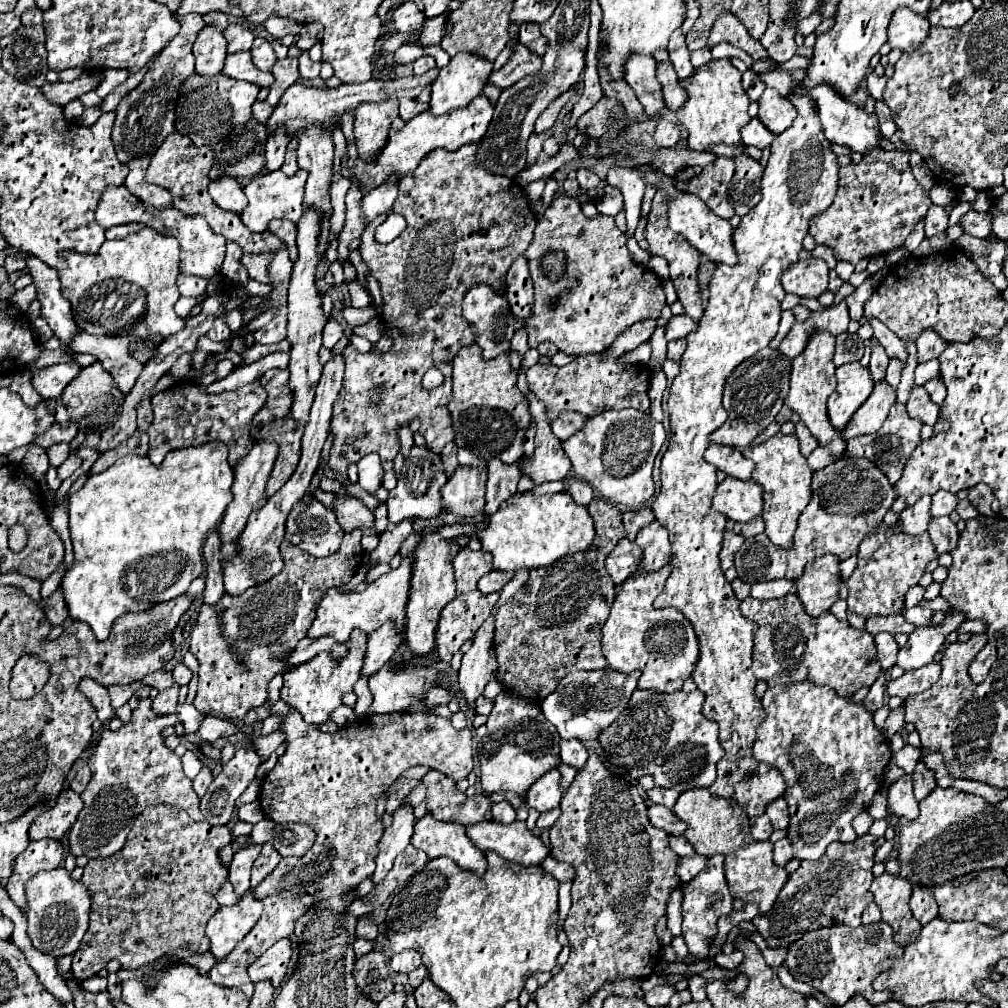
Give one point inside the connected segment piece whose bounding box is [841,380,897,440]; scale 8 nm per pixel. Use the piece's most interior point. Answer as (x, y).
(867, 420)

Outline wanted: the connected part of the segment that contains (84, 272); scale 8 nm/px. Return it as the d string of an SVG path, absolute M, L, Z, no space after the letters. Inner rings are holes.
M143 228L125 240L107 240L97 254L63 252L65 268L59 272L61 294L71 302L73 318L77 326L89 334L129 334L141 340L149 340L155 334L171 336L179 332L185 322L173 310L179 300L175 280L179 276L179 242L171 236L161 236L151 228Z

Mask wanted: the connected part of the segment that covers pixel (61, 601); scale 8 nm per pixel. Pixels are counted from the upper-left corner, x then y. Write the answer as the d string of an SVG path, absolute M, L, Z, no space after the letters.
M59 586L49 598L45 598L43 604L45 604L43 612L47 614L47 620L49 620L53 626L61 624L61 622L67 618L67 606L65 606L65 598L63 598L61 586Z

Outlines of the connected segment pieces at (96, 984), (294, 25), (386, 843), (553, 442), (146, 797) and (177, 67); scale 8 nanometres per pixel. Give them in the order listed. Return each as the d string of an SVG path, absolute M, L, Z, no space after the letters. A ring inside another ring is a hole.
M99 976L87 978L87 980L83 980L83 988L89 992L105 992L107 990L107 978L99 978Z
M271 16L265 24L265 30L275 36L275 38L283 38L285 34L293 34L297 36L301 32L301 24L299 22L293 22L293 20L285 20L285 18L279 18L279 16Z
M399 806L397 812L393 814L393 824L383 832L381 842L377 846L379 848L379 854L375 858L377 870L371 876L373 884L379 884L387 876L395 856L409 846L411 836L413 836L413 810Z
M531 392L527 394L527 398L531 416L537 420L537 434L533 458L523 458L521 472L531 476L537 484L549 480L563 480L571 470L571 462L563 454L563 442L551 432L547 418L543 418L543 404Z
M131 682L129 686L135 690L139 706L133 710L133 720L119 732L103 730L101 740L89 758L91 780L81 792L85 808L69 830L69 850L73 856L105 858L115 854L125 844L137 814L153 804L183 808L195 822L203 820L193 782L185 776L181 758L165 746L161 736L161 730L171 722L177 722L177 716L155 716L149 698L151 686L147 688L143 682Z
M187 14L183 18L177 18L177 22L181 24L179 34L157 54L153 66L147 70L145 78L141 80L141 84L137 88L133 88L117 106L115 114L115 124L113 124L113 144L115 144L115 152L121 158L121 162L125 162L129 166L129 174L125 178L125 186L127 190L137 196L141 202L161 210L161 208L169 208L171 206L171 194L165 188L153 186L149 182L145 182L145 170L149 166L151 154L161 146L161 142L175 130L173 122L175 122L175 104L177 104L177 94L179 94L179 86L195 74L195 62L193 62L193 54L191 54L191 46L199 34L199 30L203 28L203 18L199 14Z

